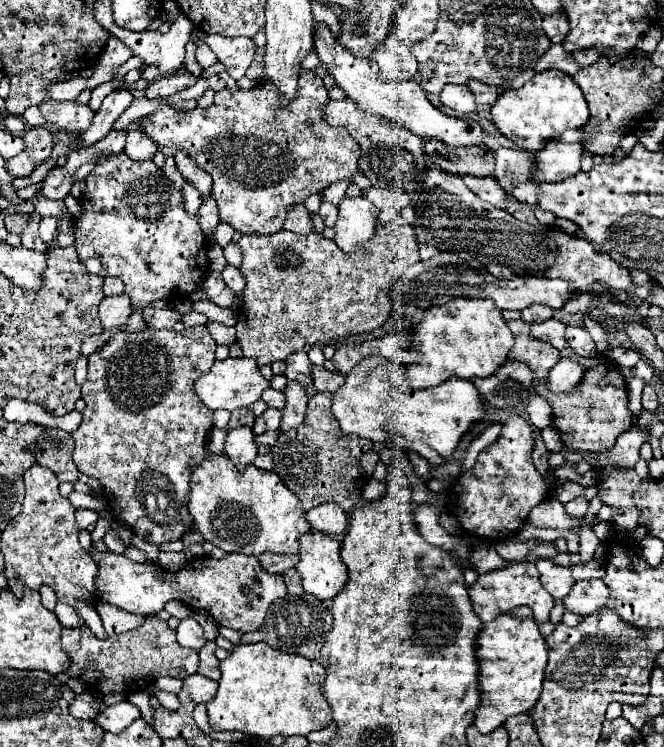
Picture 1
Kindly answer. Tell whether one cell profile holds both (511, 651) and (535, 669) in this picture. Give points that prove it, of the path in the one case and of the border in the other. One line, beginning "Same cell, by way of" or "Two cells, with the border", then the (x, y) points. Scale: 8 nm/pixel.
Same cell, by way of (525, 670)

